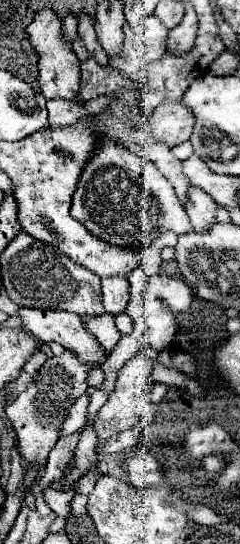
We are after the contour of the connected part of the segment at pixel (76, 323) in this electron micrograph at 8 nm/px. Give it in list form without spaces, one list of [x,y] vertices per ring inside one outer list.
[[[20,309],[20,319],[28,331],[32,331],[42,341],[56,341],[66,349],[78,353],[86,363],[98,363],[102,359],[102,349],[98,341],[82,329],[80,317],[70,311],[56,309]]]

